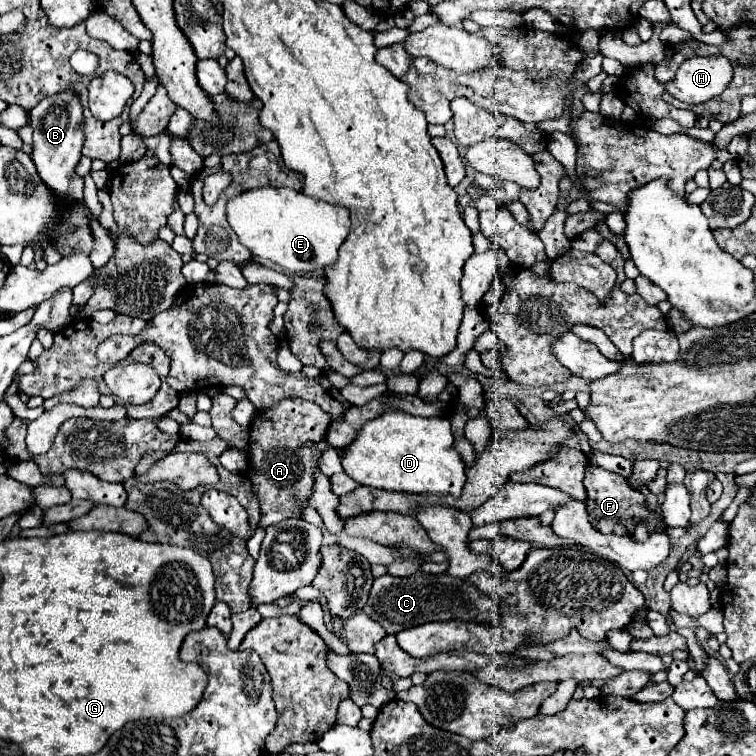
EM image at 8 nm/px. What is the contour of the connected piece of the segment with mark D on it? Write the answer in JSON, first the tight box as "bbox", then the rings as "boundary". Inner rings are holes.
{"bbox":[337,411,467,497],"boundary":[[[387,411],[381,417],[367,421],[357,431],[355,439],[347,447],[337,449],[337,453],[341,455],[343,471],[359,485],[367,485],[367,487],[403,491],[403,493],[443,493],[443,495],[459,497],[467,481],[465,463],[453,447],[453,433],[447,417],[415,417],[403,411]]]}

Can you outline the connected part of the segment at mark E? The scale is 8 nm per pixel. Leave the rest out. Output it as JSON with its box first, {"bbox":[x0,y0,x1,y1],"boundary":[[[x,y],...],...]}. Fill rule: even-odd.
{"bbox":[227,187,349,273],"boundary":[[[287,187],[247,189],[227,201],[227,223],[253,257],[273,261],[289,273],[319,273],[335,263],[339,247],[349,235],[349,213],[339,205],[325,203]]]}

